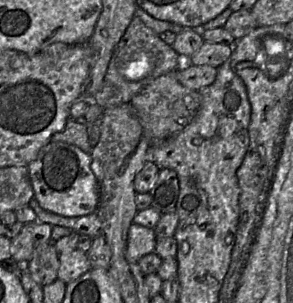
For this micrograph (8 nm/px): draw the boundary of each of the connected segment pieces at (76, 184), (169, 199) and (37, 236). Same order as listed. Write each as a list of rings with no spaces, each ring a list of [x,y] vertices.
[[[47,143],[37,158],[28,164],[34,197],[40,207],[64,217],[96,213],[99,203],[99,184],[91,170],[91,155],[78,147],[64,143]]]
[[[161,169],[153,188],[149,191],[152,197],[151,208],[161,214],[175,212],[179,191],[177,173],[171,169]]]
[[[42,222],[24,224],[21,232],[11,240],[12,260],[30,261],[35,252],[51,243],[52,225]]]

